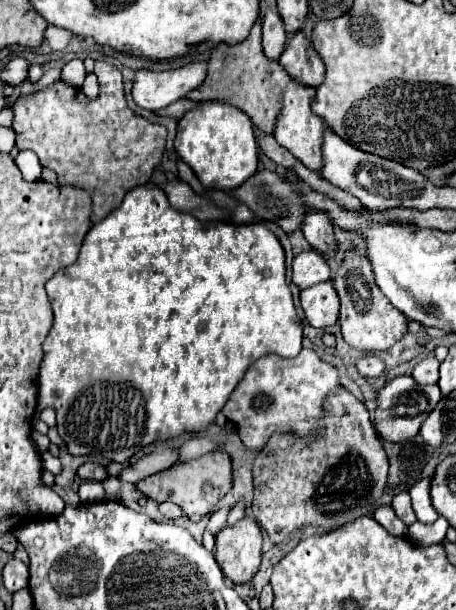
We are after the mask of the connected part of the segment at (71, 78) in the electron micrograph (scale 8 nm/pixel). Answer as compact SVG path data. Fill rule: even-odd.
M71 60L69 64L65 64L63 72L61 72L61 80L65 80L67 84L81 88L83 80L85 80L85 66L83 60Z

